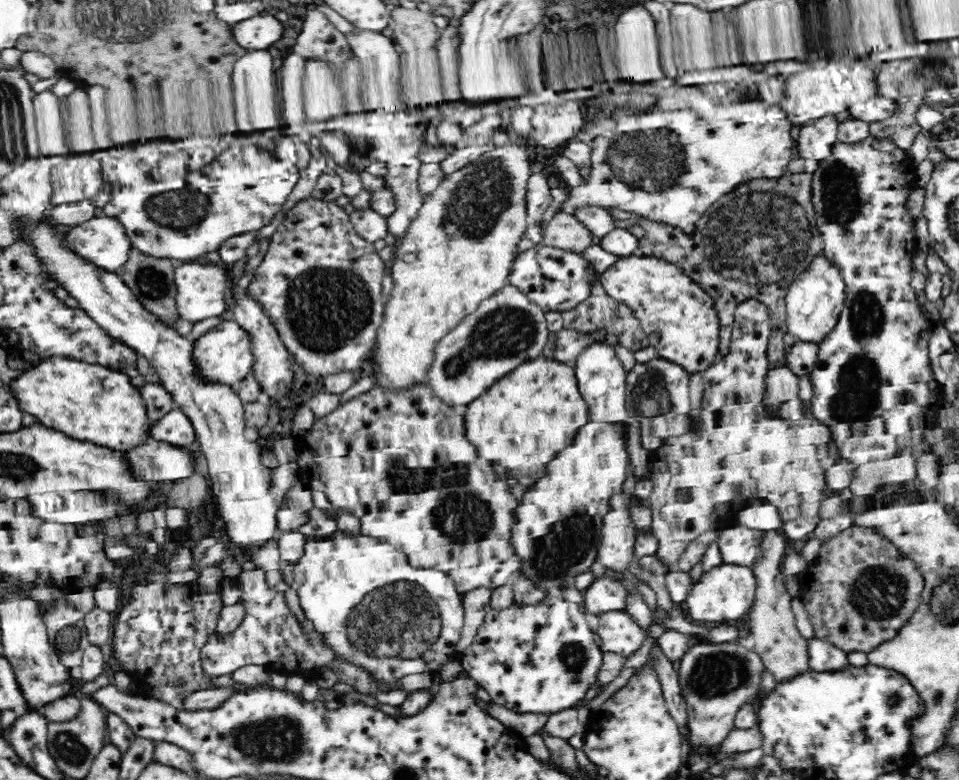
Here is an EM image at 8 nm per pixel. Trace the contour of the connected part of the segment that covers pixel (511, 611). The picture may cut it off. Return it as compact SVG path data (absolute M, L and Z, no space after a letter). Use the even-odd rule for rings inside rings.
M554 592L536 604L512 602L508 608L488 611L472 642L464 649L460 662L470 677L488 692L491 702L516 714L544 714L550 717L574 708L578 700L584 700L588 690L592 690L598 682L604 654L594 632L586 620L584 606L569 602Z

